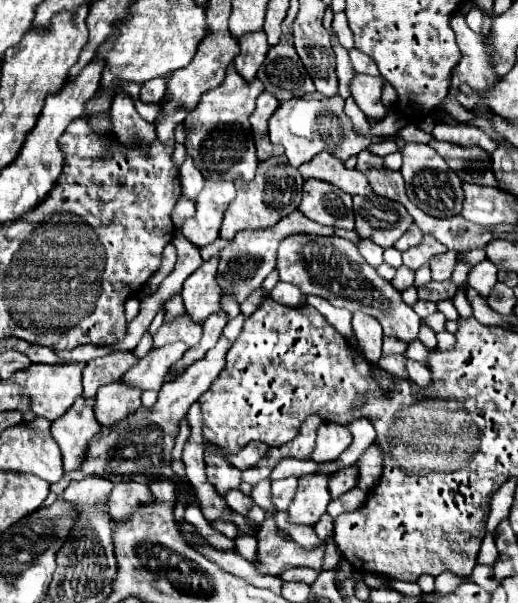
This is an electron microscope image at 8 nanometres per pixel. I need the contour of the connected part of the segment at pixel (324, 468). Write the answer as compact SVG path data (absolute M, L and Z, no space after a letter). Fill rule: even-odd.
M355 419L349 425L349 431L353 433L353 445L337 461L321 463L317 473L333 473L333 471L339 471L341 467L353 465L357 461L357 457L375 441L375 429L367 419Z

